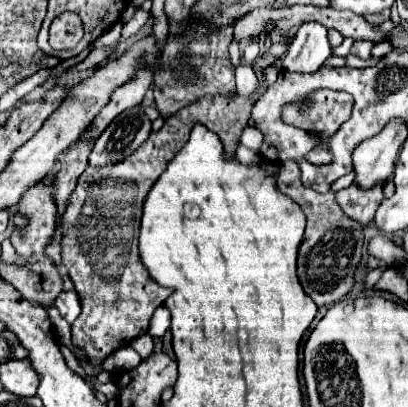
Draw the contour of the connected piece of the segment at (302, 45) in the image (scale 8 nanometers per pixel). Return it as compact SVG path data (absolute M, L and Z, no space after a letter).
M302 23L290 41L282 63L286 71L314 73L330 55L332 47L326 37L326 27L320 23Z

